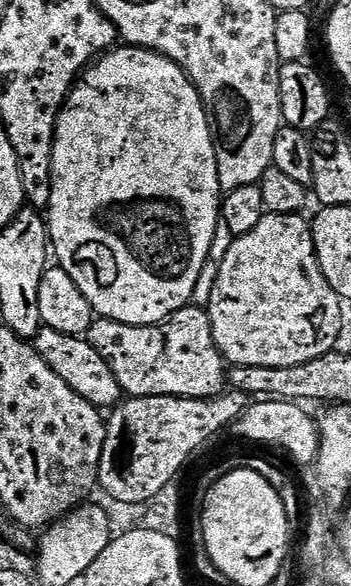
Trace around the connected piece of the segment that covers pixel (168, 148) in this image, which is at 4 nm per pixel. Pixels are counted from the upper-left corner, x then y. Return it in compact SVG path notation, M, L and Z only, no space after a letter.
M121 45L85 68L73 90L69 92L69 98L61 108L60 115L57 116L57 128L53 138L53 180L47 208L47 230L56 262L69 274L71 281L79 285L83 297L87 297L87 301L100 318L113 319L116 323L136 327L152 327L164 319L170 319L179 309L190 306L192 291L195 289L200 270L203 269L204 263L211 259L209 250L217 239L217 227L219 229L222 222L222 198L209 118L195 85L179 64L158 51L149 51L146 47Z

